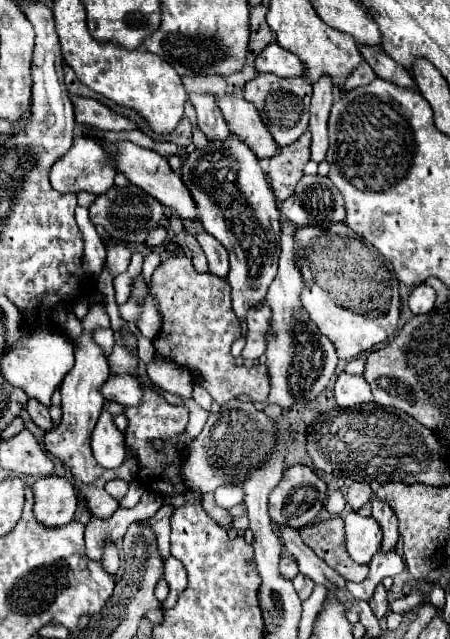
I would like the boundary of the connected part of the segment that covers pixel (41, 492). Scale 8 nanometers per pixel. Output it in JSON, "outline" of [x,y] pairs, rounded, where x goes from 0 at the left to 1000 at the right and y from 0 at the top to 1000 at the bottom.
{"outline":[[[98,745],[80,751],[76,767],[76,804],[98,823],[142,823],[164,814],[173,776],[164,761],[133,745]]]}

